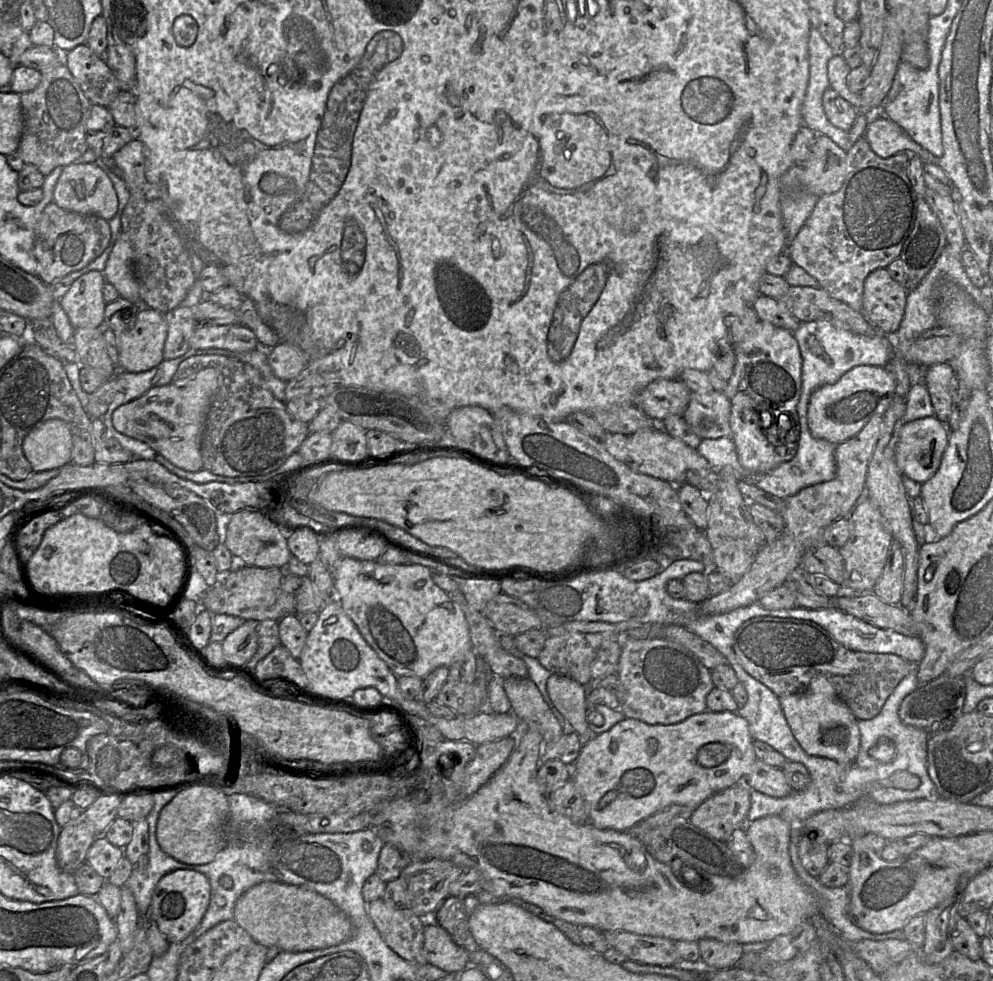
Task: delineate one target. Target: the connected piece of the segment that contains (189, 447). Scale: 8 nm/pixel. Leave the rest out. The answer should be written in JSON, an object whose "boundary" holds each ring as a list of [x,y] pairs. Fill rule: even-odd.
{"boundary":[[[205,368],[184,386],[173,383],[153,387],[144,395],[118,407],[113,415],[114,428],[138,439],[173,465],[190,472],[203,469],[201,441],[210,403],[222,385],[222,376],[215,368]]]}

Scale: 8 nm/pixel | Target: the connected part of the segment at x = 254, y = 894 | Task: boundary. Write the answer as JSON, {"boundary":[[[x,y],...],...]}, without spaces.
{"boundary":[[[271,881],[256,884],[239,897],[234,921],[256,943],[288,952],[328,948],[345,942],[353,934],[350,919],[328,898],[305,887]]]}

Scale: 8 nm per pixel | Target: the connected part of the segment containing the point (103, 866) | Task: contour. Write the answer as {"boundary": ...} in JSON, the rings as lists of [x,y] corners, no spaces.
{"boundary":[[[102,835],[97,836],[89,848],[86,855],[86,863],[101,877],[108,879],[123,856],[123,848],[114,846]]]}

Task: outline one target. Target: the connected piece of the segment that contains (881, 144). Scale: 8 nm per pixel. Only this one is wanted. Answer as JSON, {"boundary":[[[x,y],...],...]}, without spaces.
{"boundary":[[[883,114],[871,118],[864,136],[873,151],[882,158],[905,151],[920,156],[925,163],[938,162],[928,150],[913,141],[903,128]]]}

